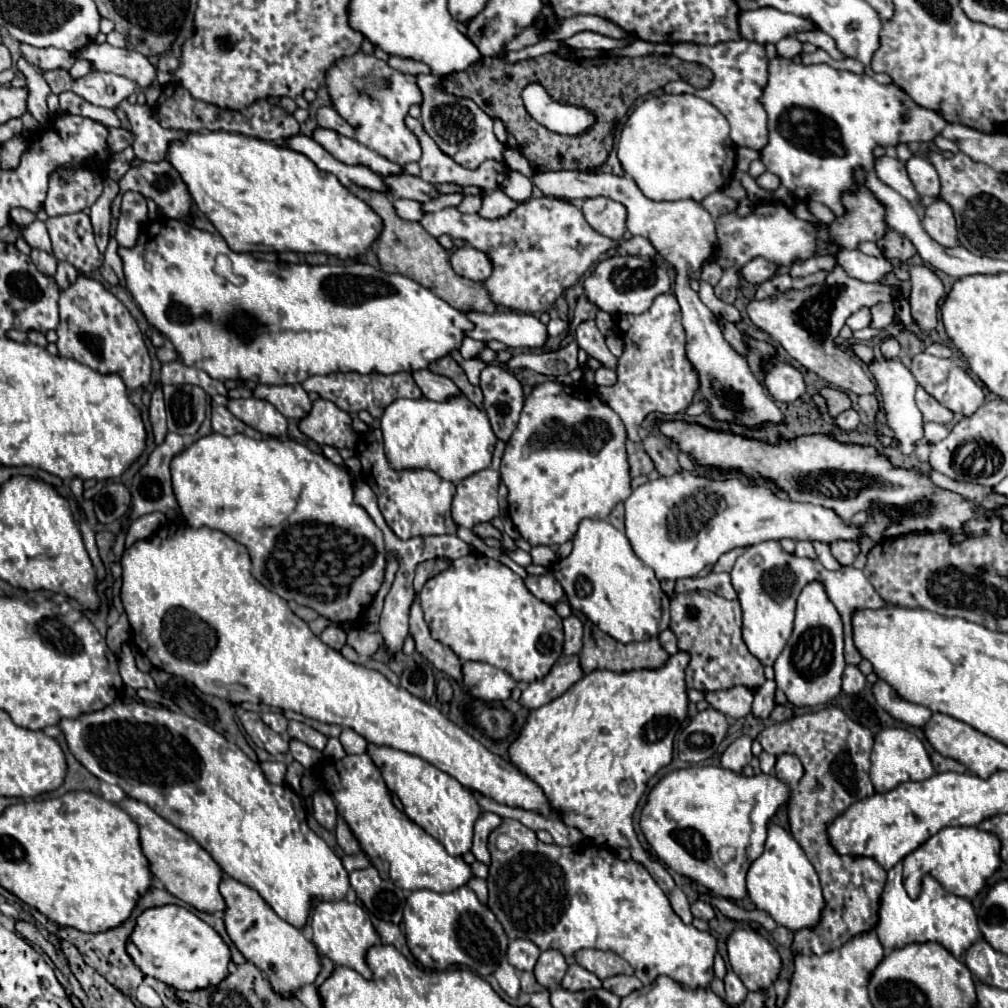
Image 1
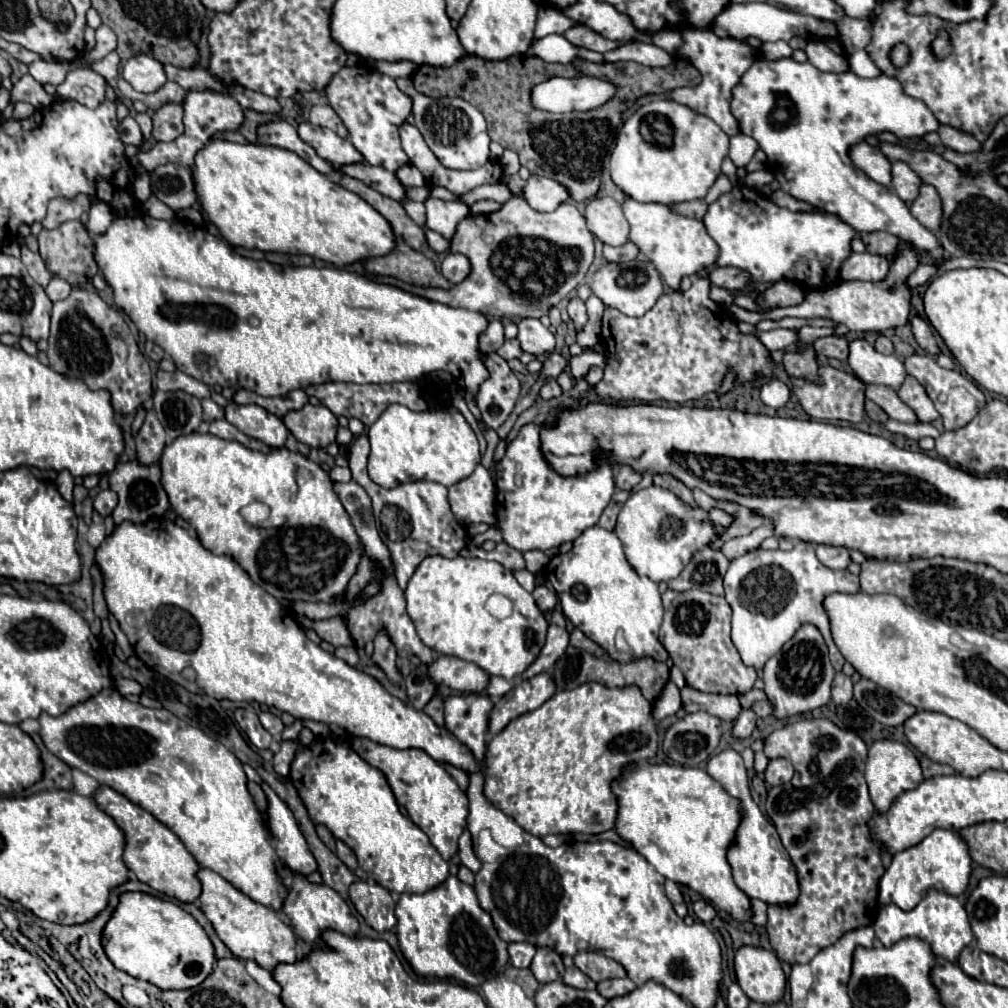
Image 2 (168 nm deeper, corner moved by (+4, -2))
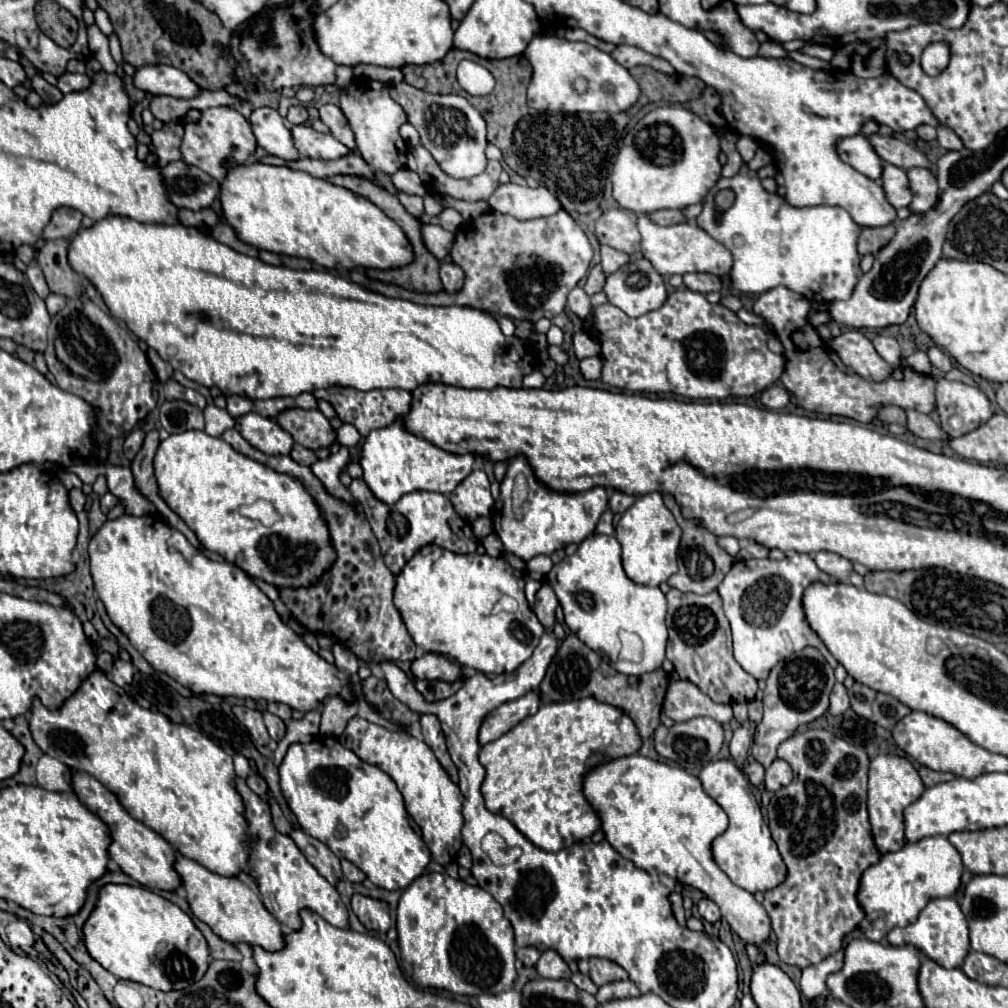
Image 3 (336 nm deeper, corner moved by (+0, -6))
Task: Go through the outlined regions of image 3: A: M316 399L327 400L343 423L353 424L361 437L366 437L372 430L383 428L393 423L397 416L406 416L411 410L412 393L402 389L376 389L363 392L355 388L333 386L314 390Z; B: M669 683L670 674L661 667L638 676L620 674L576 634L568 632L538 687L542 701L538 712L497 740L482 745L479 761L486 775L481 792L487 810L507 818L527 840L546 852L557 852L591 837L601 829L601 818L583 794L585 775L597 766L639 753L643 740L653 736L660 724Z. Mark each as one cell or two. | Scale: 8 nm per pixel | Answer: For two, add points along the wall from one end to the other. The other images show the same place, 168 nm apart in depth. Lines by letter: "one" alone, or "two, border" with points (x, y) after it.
A: one
B: two, border (542, 703), (592, 695), (600, 701), (620, 707), (634, 722), (642, 741)

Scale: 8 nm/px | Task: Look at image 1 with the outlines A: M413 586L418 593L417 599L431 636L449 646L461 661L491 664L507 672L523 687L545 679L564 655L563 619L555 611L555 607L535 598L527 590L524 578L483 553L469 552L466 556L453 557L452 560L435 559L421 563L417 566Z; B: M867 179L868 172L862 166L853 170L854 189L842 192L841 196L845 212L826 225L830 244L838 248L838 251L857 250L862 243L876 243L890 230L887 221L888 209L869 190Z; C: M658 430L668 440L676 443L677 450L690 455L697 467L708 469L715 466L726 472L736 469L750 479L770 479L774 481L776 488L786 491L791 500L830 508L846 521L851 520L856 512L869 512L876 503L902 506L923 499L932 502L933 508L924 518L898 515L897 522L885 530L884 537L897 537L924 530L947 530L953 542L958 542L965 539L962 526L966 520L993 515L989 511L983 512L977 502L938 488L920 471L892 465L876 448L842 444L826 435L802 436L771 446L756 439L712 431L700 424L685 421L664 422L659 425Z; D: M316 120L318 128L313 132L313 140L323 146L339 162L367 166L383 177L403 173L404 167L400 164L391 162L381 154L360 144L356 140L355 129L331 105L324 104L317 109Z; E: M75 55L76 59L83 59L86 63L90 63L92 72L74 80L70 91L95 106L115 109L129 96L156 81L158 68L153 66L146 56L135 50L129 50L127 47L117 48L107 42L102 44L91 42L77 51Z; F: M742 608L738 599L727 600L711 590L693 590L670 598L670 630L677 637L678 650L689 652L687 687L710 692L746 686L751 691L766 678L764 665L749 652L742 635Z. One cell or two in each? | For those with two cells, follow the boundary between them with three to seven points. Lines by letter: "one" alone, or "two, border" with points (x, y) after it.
A: two, border (452, 560), (443, 571), (434, 575), (422, 587), (419, 593)
B: one
C: one
D: two, border (318, 127), (332, 129), (342, 135), (355, 139)
E: two, border (92, 71), (101, 70), (124, 75), (132, 79), (140, 88)
F: one

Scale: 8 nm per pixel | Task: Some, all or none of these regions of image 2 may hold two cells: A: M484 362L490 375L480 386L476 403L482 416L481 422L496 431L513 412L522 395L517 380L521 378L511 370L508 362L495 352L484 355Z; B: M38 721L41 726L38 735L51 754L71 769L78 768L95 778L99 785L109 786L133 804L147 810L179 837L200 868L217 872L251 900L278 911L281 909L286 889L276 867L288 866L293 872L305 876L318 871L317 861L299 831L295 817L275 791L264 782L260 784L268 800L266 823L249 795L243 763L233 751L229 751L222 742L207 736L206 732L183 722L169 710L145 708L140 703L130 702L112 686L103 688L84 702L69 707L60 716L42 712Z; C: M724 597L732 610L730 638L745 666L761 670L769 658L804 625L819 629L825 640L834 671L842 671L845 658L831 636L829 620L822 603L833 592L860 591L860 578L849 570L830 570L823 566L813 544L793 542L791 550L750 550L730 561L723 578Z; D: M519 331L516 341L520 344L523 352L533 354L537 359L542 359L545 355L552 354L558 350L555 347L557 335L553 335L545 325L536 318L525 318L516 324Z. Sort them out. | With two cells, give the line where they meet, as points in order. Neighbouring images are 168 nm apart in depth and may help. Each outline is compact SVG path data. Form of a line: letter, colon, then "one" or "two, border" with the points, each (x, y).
A: one
B: one
C: one
D: one

